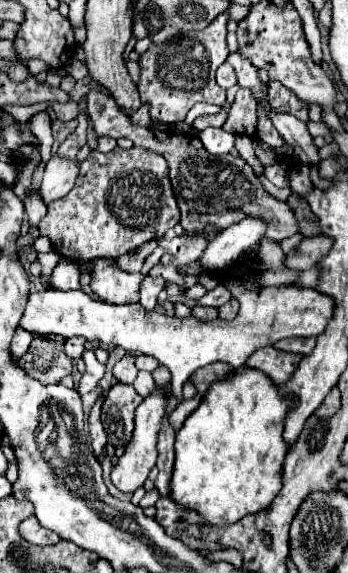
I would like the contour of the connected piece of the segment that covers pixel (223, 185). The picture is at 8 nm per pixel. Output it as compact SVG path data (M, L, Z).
M91 90L89 92L89 116L93 120L93 128L99 136L109 138L131 138L135 146L155 150L165 156L169 164L169 176L173 182L173 192L181 210L181 226L183 230L197 230L201 232L207 224L213 224L217 228L229 228L231 224L243 220L245 216L259 216L269 222L267 238L271 240L285 240L299 232L299 220L293 212L293 208L287 202L281 202L273 198L269 192L265 192L263 184L259 182L253 168L241 158L233 154L225 156L211 156L199 138L185 136L185 134L173 134L173 132L151 132L149 128L135 124L129 114L119 112L117 100L113 100L103 90Z

